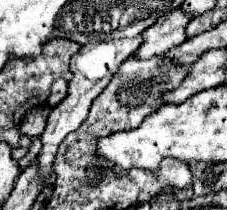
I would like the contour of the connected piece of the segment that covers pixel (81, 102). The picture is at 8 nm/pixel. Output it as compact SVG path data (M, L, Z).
M142 36L92 42L92 44L84 44L78 50L78 54L72 56L70 70L72 70L74 78L68 82L68 96L58 106L52 108L52 112L50 112L50 116L46 120L46 128L44 128L42 136L40 136L42 150L40 150L40 154L38 154L36 160L38 160L38 174L40 174L42 182L46 182L46 178L52 174L52 162L54 162L54 156L56 156L56 150L58 150L60 142L66 138L66 134L74 132L86 120L92 100L108 86L108 82L112 80L112 76L118 72L120 64L138 50L140 42L142 42Z

